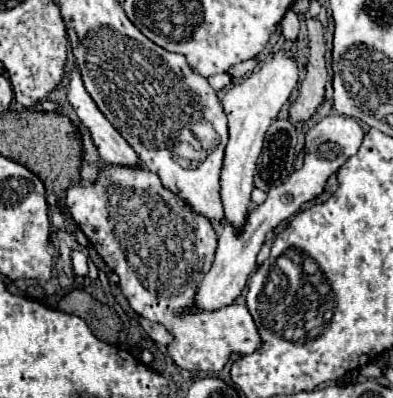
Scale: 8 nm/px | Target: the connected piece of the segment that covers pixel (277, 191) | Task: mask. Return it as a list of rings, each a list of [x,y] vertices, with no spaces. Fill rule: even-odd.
[[[331,114],[331,116],[323,118],[307,132],[307,136],[305,136],[305,160],[303,160],[301,170],[295,170],[289,176],[289,180],[271,188],[267,192],[267,200],[261,206],[249,210],[239,232],[229,222],[225,222],[225,226],[221,228],[219,246],[217,246],[213,266],[205,274],[205,278],[199,286],[199,292],[197,292],[197,306],[205,308],[205,310],[217,310],[217,308],[223,308],[223,306],[229,306],[231,302],[235,302],[235,298],[245,288],[249,274],[257,270],[257,254],[265,242],[267,232],[275,230],[283,220],[287,220],[295,212],[299,212],[299,206],[303,202],[309,202],[323,192],[327,178],[333,172],[337,172],[339,166],[345,164],[347,158],[351,158],[359,150],[363,134],[365,134],[365,130],[361,128],[361,124],[355,118],[341,116],[341,114]]]

